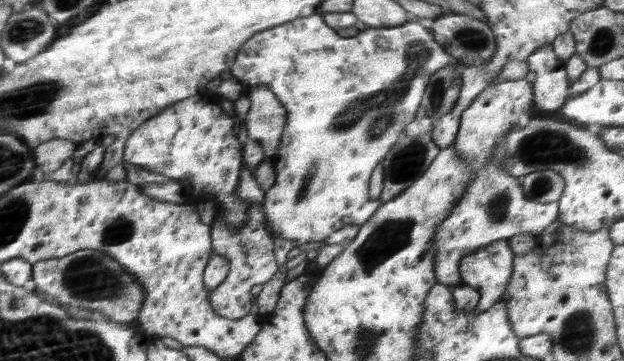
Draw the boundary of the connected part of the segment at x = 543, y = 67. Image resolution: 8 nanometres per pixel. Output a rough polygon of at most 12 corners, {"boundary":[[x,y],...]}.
{"boundary":[[551,44],[526,64],[536,74],[538,112],[558,113],[571,83]]}

